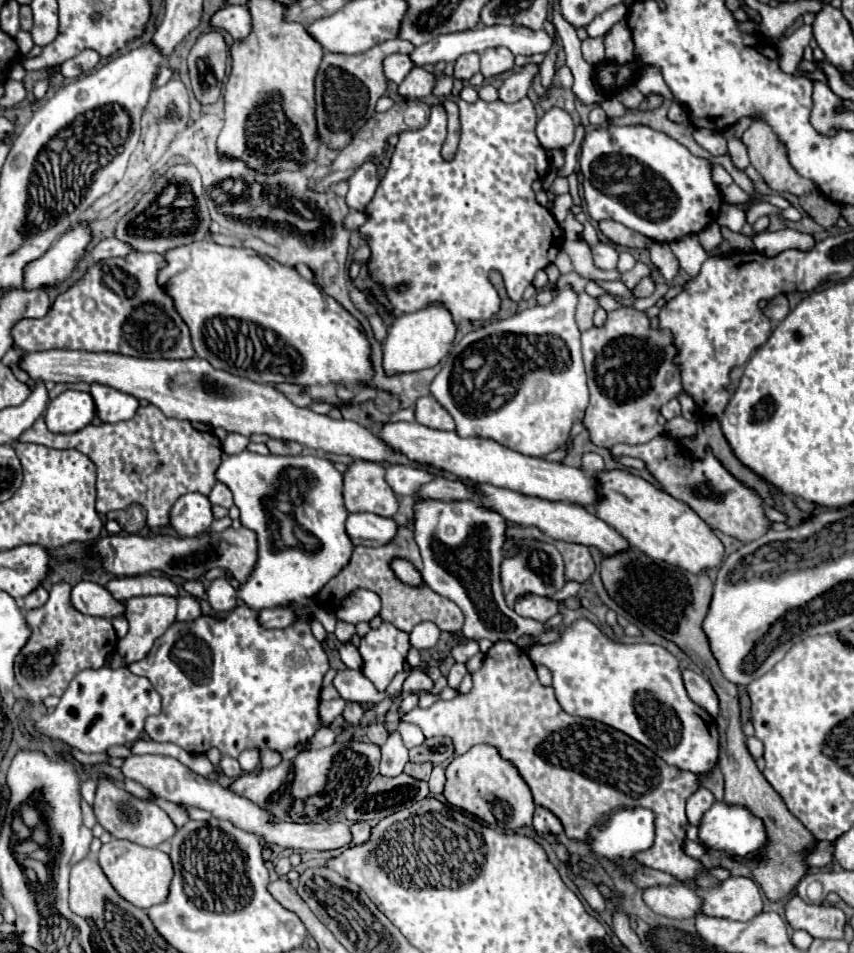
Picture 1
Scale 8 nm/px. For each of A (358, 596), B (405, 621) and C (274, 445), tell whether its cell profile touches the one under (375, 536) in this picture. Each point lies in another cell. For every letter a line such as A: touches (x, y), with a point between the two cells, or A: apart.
A: apart
B: touches (382, 545)
C: apart

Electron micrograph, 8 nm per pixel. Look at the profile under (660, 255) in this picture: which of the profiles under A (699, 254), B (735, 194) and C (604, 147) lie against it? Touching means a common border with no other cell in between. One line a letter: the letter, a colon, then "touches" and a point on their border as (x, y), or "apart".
A: touches (674, 255)
B: apart
C: touches (659, 242)

